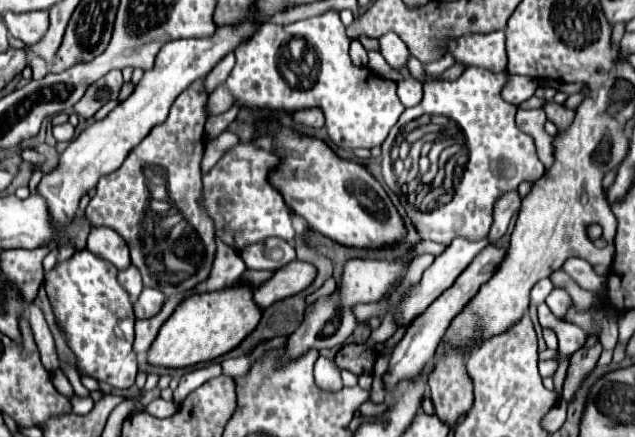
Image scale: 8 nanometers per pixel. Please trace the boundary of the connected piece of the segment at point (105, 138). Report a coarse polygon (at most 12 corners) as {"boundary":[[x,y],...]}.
{"boundary":[[255,23],[159,51],[133,95],[89,125],[43,175],[57,219],[167,117]]}

